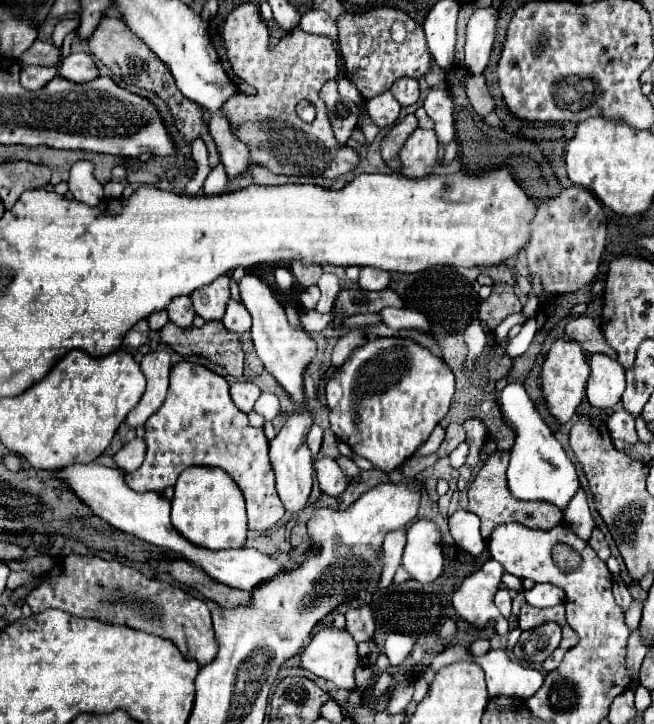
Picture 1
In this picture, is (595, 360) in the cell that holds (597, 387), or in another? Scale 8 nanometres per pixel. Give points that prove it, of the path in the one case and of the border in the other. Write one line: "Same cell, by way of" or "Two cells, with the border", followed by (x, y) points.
Same cell, by way of (599, 374)

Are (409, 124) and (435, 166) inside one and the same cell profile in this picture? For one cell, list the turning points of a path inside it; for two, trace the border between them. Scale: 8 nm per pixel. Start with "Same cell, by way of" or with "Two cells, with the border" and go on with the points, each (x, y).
Two cells, with the border (398, 171), (397, 154), (404, 146), (406, 139), (419, 128)

